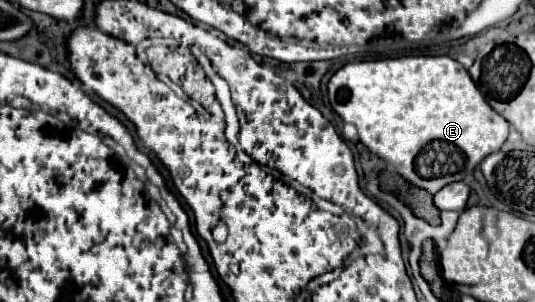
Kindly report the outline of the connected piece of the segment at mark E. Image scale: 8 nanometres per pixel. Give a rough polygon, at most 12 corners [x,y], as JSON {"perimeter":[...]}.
{"perimeter":[[445,55],[345,63],[329,103],[431,195],[509,135]]}

